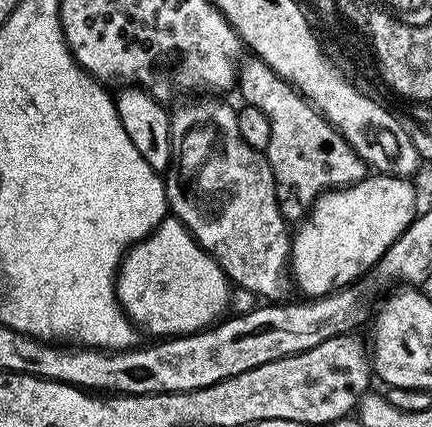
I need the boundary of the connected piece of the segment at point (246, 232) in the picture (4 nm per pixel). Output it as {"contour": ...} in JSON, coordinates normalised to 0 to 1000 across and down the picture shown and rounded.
{"contour":[[[507,225],[461,227],[470,230],[433,239],[396,267],[396,384],[382,400],[387,489],[525,639],[528,660],[581,689],[602,689],[609,696],[602,700],[653,710],[662,700],[655,696],[678,679],[669,639],[676,550],[641,478],[637,415],[618,382],[618,363],[611,354],[576,347],[576,337],[558,328],[542,246],[535,251]]]}

